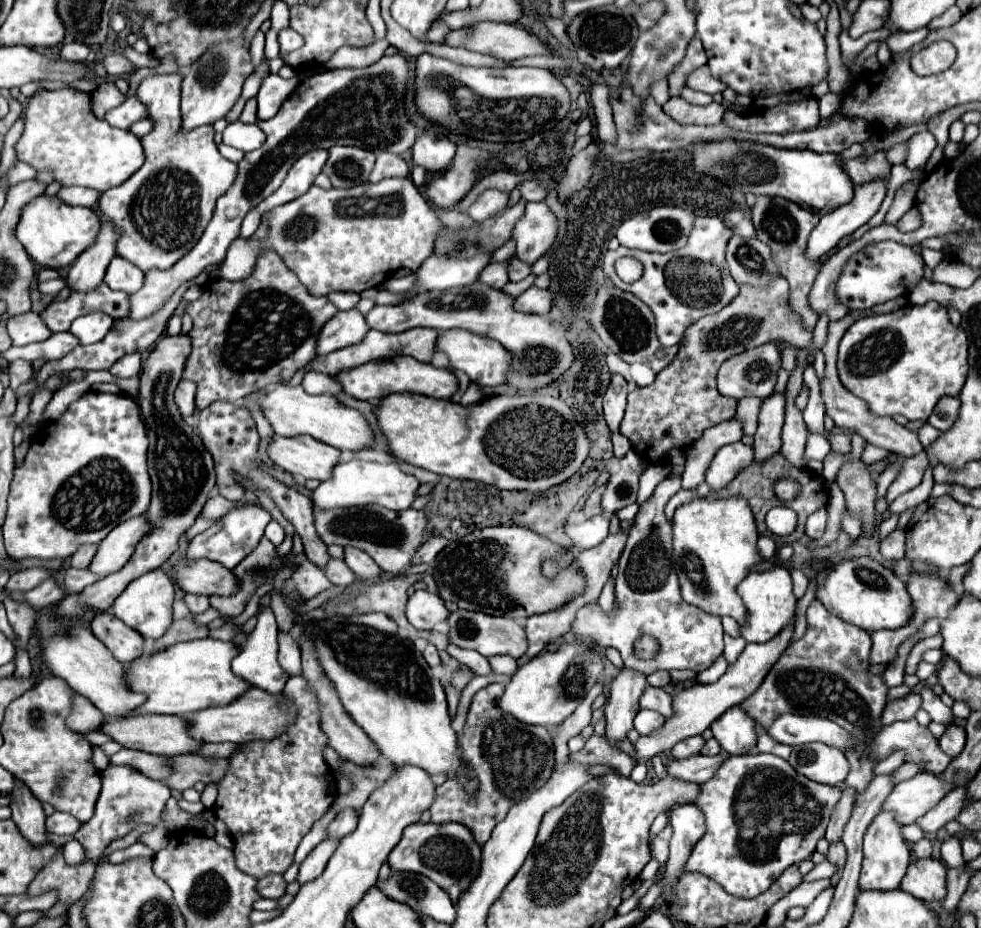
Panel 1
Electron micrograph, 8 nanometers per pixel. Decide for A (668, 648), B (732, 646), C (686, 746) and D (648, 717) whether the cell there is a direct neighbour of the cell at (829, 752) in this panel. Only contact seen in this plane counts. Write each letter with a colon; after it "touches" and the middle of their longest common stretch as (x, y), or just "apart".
A: apart
B: apart
C: apart
D: apart

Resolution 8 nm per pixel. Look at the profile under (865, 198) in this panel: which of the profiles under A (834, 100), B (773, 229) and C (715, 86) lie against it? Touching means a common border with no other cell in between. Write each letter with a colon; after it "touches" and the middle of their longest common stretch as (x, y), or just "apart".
A: apart
B: touches (807, 242)
C: apart

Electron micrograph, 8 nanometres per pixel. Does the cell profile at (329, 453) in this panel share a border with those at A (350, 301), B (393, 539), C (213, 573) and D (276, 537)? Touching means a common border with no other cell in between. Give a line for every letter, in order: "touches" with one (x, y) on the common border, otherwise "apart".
A: apart
B: apart
C: apart
D: apart

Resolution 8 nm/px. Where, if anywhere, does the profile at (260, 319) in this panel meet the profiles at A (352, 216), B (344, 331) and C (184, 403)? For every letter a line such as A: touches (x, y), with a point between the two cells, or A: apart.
A: touches (282, 262)
B: touches (320, 331)
C: touches (195, 390)

